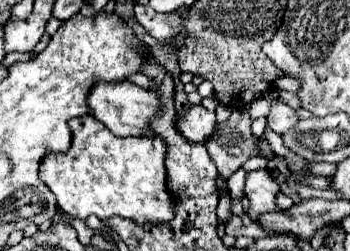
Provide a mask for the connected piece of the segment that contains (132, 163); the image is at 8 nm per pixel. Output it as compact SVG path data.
M90 114L72 118L70 130L70 150L50 152L40 164L40 178L54 192L60 210L80 220L86 220L90 214L96 214L100 220L116 214L134 222L172 220L174 200L166 190L166 144L162 138L114 136Z

